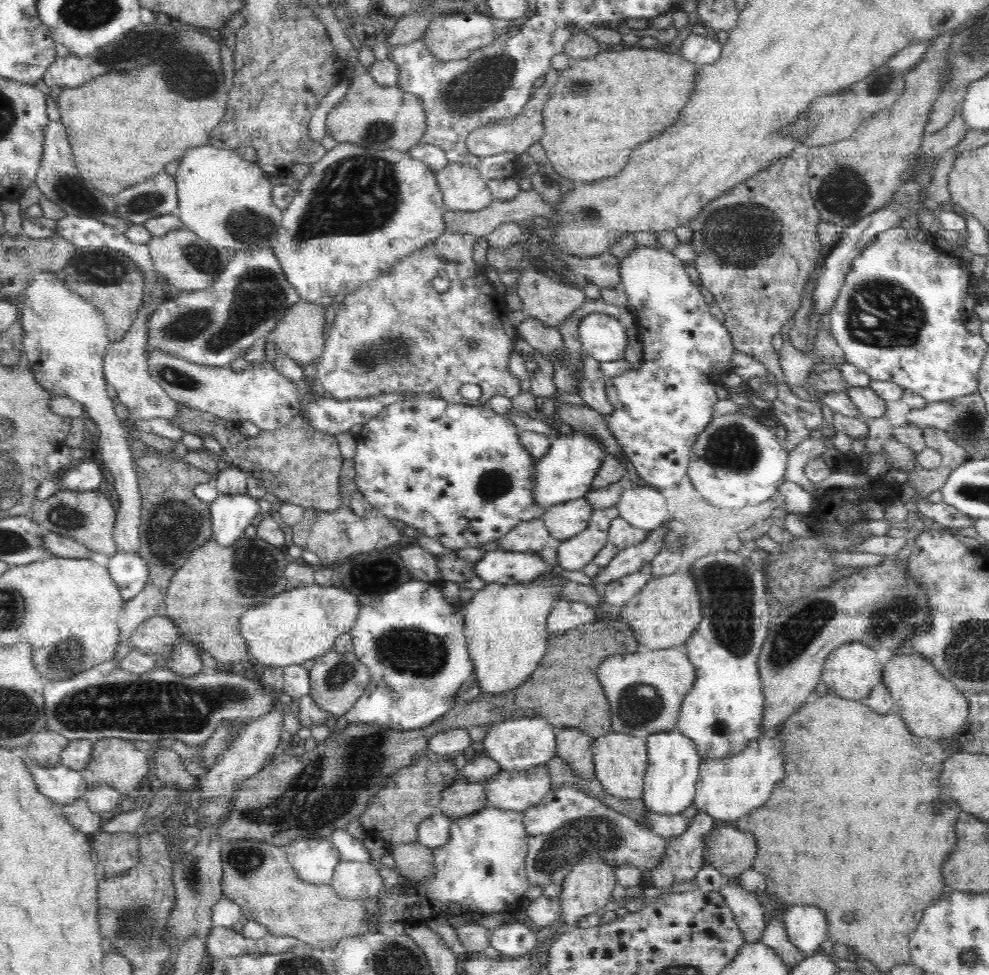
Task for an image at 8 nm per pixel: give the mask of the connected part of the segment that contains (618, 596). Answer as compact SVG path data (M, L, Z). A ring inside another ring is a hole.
M651 565L642 566L638 572L626 574L618 580L612 580L602 591L608 604L623 607L632 596L640 592L644 585L652 578Z

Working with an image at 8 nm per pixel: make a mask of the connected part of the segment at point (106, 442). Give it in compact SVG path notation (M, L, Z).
M36 272L34 276L32 276L32 280L29 281L28 286L25 288L25 291L22 293L21 300L19 302L20 308L20 317L18 318L21 327L23 328L24 334L21 340L22 352L25 352L26 358L28 362L30 362L30 370L33 372L35 376L35 381L46 391L51 394L51 396L66 396L71 398L72 400L76 400L81 402L86 408L86 415L91 419L94 424L98 427L99 430L99 439L97 440L97 447L99 448L99 460L102 460L104 464L106 464L108 470L110 470L110 474L114 477L113 486L115 488L117 494L117 503L116 506L116 514L115 515L115 524L113 528L113 537L116 541L117 547L122 548L122 552L126 553L138 553L139 548L141 547L141 540L139 535L139 526L141 519L141 492L139 491L139 482L138 475L136 474L136 469L134 468L135 460L132 459L132 450L130 450L130 446L128 445L128 440L126 439L126 432L124 429L124 424L119 416L115 413L115 406L112 399L108 393L106 393L106 384L105 376L104 376L104 356L106 354L106 350L108 350L109 338L108 331L106 326L106 321L104 320L103 315L94 307L91 306L86 300L83 300L80 295L68 290L66 285L62 281L61 275L54 272Z

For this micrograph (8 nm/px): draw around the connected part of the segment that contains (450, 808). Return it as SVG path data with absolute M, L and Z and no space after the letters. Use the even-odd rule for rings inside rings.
M464 777L442 792L439 804L441 813L451 820L471 815L488 806L490 804L484 783L466 780Z

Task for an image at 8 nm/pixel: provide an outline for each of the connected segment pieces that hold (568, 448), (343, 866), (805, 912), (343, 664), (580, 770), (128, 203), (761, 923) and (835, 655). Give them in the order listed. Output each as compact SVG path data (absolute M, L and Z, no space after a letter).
M566 428L562 435L552 440L548 453L535 462L531 492L533 500L542 508L550 508L558 503L584 497L591 490L596 471L605 456L600 440L592 440L586 432L575 432Z
M340 861L328 884L340 898L368 899L376 898L383 887L383 878L370 862Z
M790 906L781 910L788 939L796 945L805 956L813 955L820 944L827 940L828 922L822 910L814 906Z
M335 648L316 658L314 666L310 668L309 672L310 697L318 707L332 713L335 718L348 713L371 682L368 667L353 652L341 654Z
M578 729L557 731L555 756L567 762L576 775L583 780L594 780L593 754L591 746L594 738Z
M156 174L150 180L114 194L115 218L140 225L156 216L170 214L178 208L176 176Z
M738 878L722 884L719 893L733 912L734 921L743 934L745 942L760 941L767 924L764 919L766 907L762 905L760 895L744 889Z
M862 643L841 645L828 656L825 661L821 681L828 685L830 691L848 700L864 700L883 680L884 662L877 657L874 649Z

